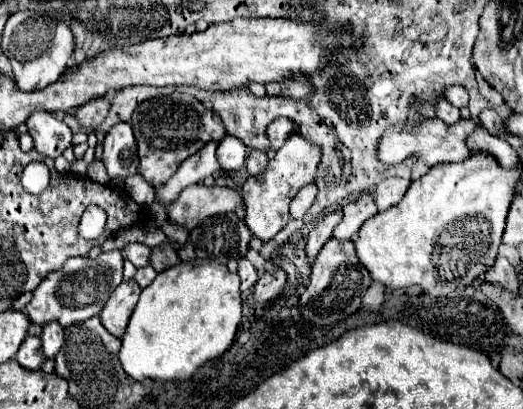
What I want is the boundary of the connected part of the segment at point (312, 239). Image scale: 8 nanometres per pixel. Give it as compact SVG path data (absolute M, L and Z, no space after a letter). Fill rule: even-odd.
M334 211L334 213L328 213L308 235L308 243L306 243L306 253L308 253L308 259L310 263L316 259L316 255L320 253L320 249L324 247L324 243L332 237L332 231L334 227L340 223L342 219L342 211Z

